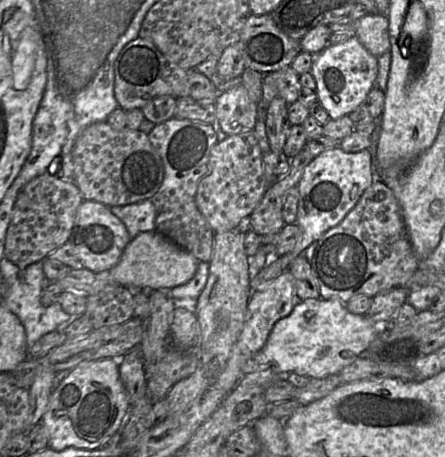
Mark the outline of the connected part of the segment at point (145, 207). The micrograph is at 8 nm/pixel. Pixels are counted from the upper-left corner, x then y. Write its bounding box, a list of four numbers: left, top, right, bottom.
[109,199,158,239]

